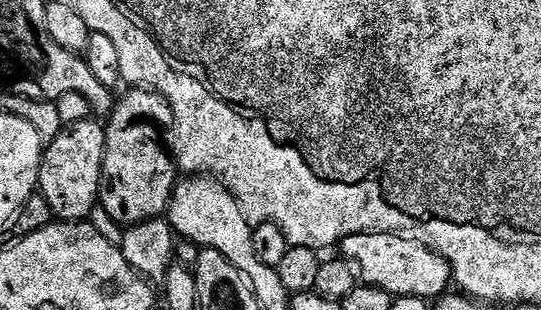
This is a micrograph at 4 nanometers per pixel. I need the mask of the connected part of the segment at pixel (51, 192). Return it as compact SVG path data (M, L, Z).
M93 117L63 126L60 136L42 151L38 186L44 200L59 222L81 222L89 219L94 206L99 205L102 189L102 161L106 147L106 128Z

